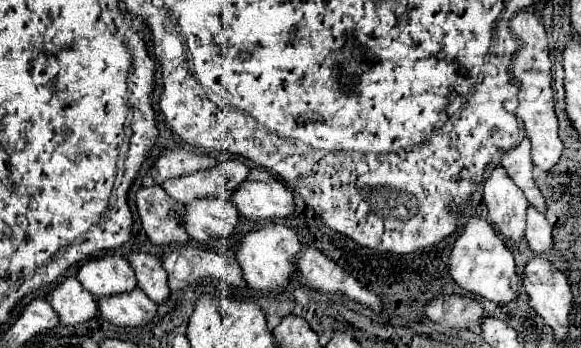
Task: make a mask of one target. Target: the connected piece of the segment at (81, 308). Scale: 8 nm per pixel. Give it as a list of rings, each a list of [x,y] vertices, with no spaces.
[[[74,277],[60,281],[44,299],[52,305],[62,325],[84,323],[96,315],[96,297]]]

